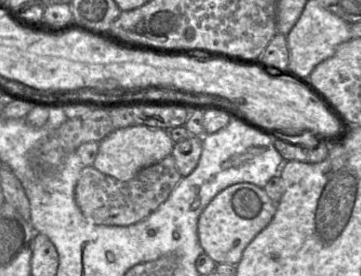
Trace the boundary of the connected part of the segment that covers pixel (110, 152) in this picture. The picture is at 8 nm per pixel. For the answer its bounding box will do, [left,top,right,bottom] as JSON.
[93,125,174,181]

